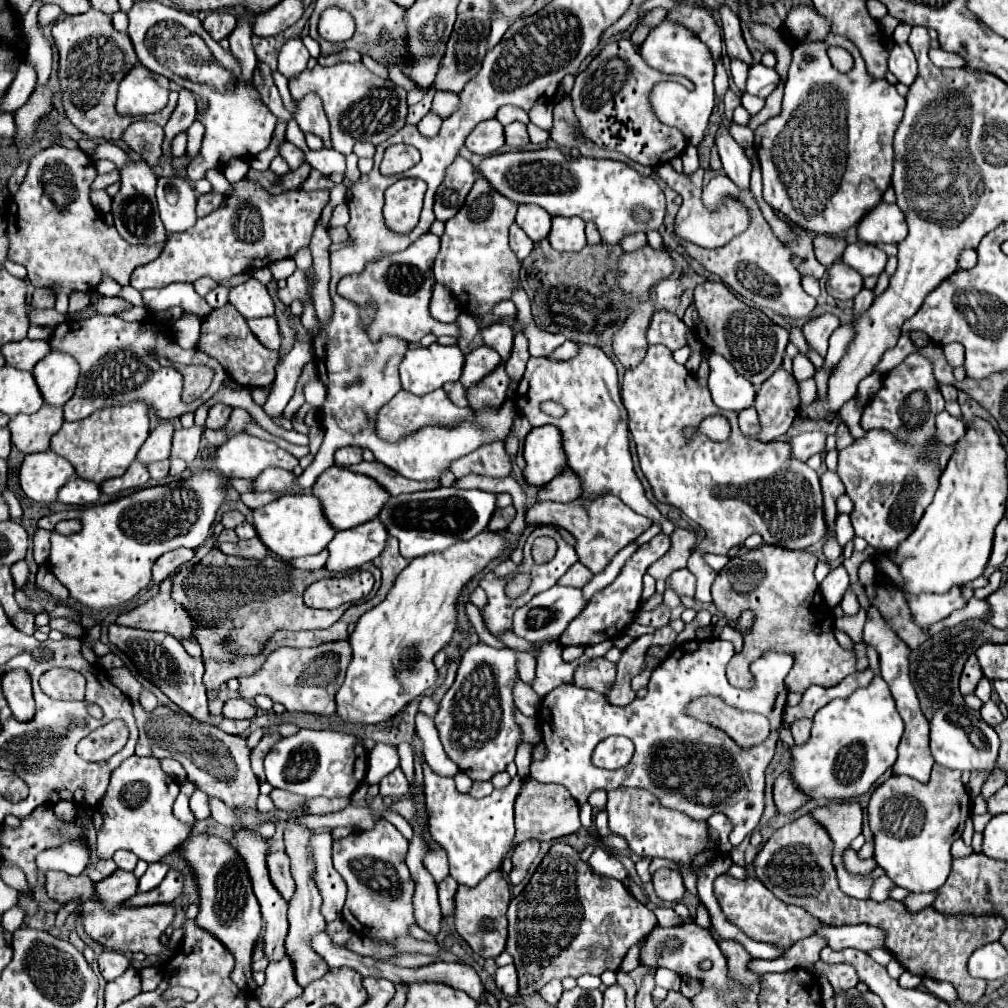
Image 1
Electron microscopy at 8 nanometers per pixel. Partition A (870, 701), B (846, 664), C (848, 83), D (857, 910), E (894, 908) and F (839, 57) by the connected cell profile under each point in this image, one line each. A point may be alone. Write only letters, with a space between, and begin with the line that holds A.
A
B
C
D E
F

